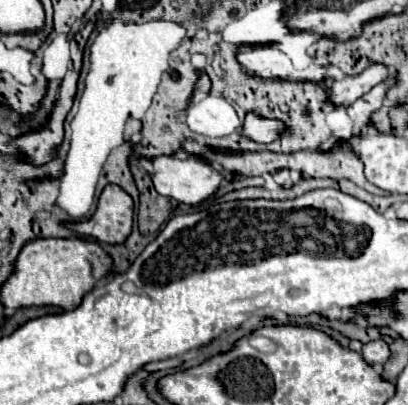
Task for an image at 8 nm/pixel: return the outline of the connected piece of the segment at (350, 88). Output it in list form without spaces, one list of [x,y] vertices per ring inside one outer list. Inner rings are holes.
[[[375,63],[375,65],[367,67],[365,71],[361,71],[357,75],[347,75],[343,79],[333,79],[329,89],[333,89],[333,101],[337,101],[337,105],[349,105],[357,97],[361,97],[369,89],[373,89],[375,85],[383,83],[387,77],[389,77],[387,67],[381,65],[381,63]]]

